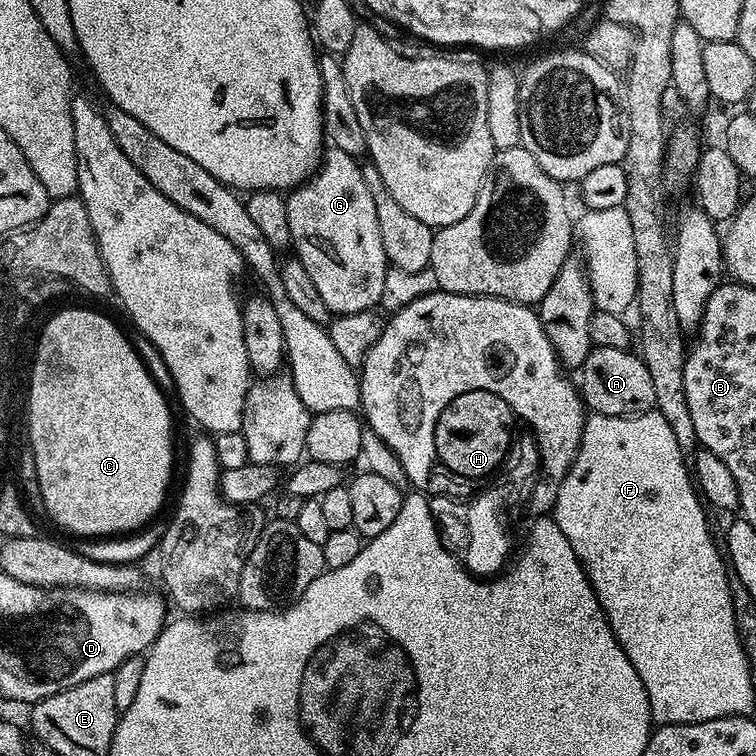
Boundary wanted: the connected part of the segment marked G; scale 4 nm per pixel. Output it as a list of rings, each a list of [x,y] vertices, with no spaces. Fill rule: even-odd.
[[[329,147],[325,151],[319,168],[308,177],[305,183],[291,189],[286,196],[286,219],[290,222],[290,245],[295,259],[306,266],[306,274],[318,286],[322,302],[336,316],[358,314],[377,307],[384,296],[384,287],[388,284],[390,265],[386,250],[382,250],[382,234],[378,234],[378,214],[374,210],[374,194],[362,178],[361,161],[346,154],[346,150]]]

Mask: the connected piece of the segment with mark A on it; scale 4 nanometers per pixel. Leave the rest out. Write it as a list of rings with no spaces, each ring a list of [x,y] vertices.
[[[609,346],[593,347],[586,362],[578,370],[578,391],[592,412],[607,416],[641,416],[656,407],[654,381],[643,359],[635,351]]]

